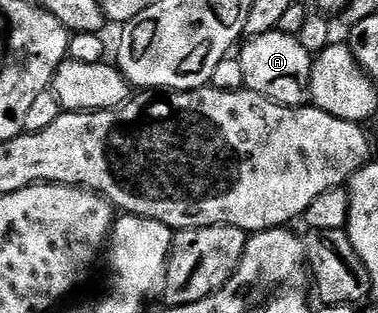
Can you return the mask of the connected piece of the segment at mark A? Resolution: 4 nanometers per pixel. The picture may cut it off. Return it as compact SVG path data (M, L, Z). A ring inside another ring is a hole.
M269 30L267 34L261 34L247 41L247 46L241 47L237 55L240 60L240 68L244 68L244 87L247 90L256 92L268 100L272 100L281 106L304 106L310 102L310 77L312 76L312 64L314 58L300 44L297 36L292 34L283 34L281 30Z

